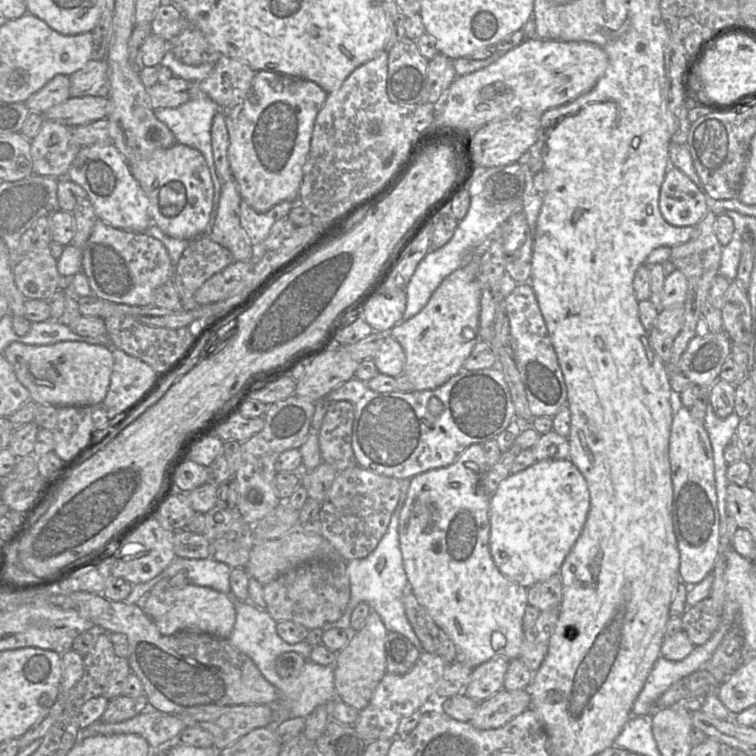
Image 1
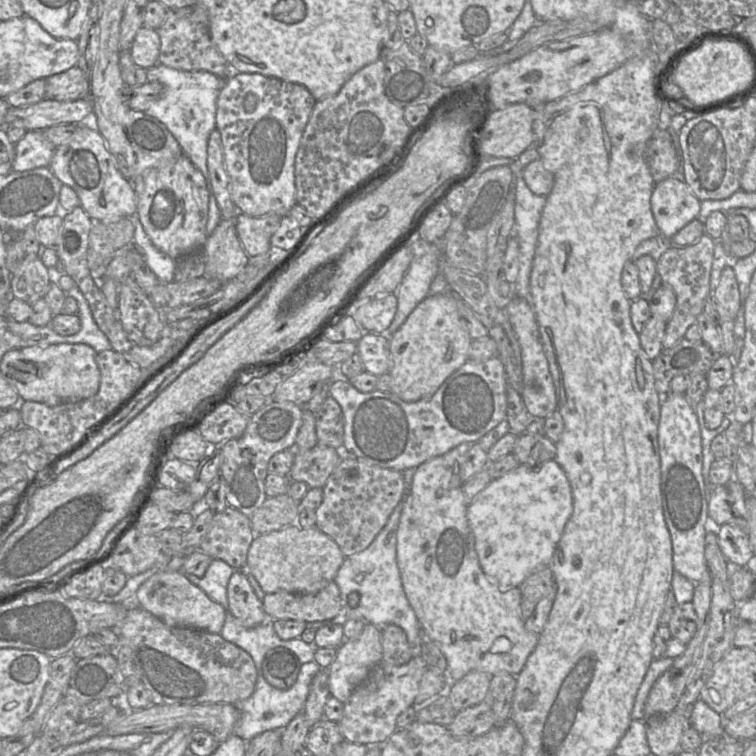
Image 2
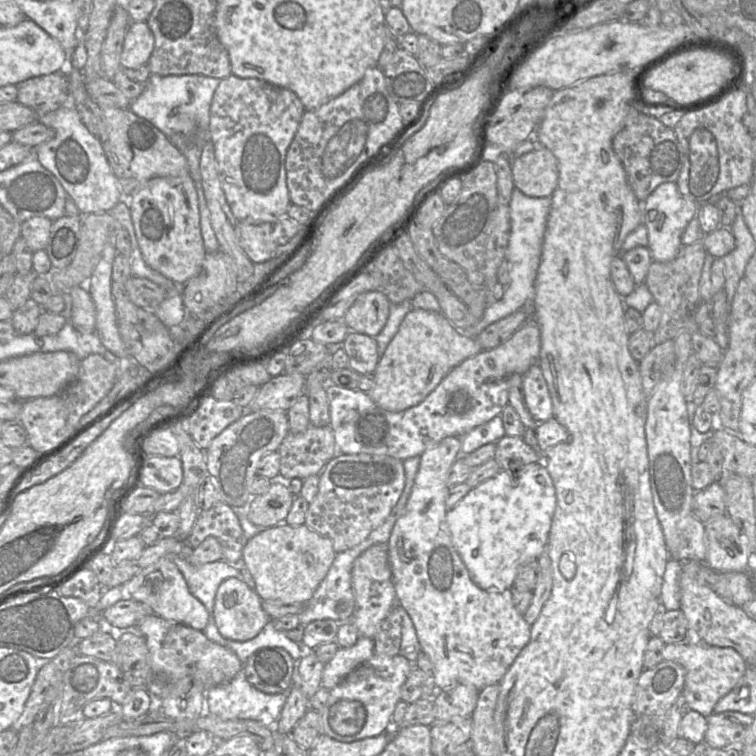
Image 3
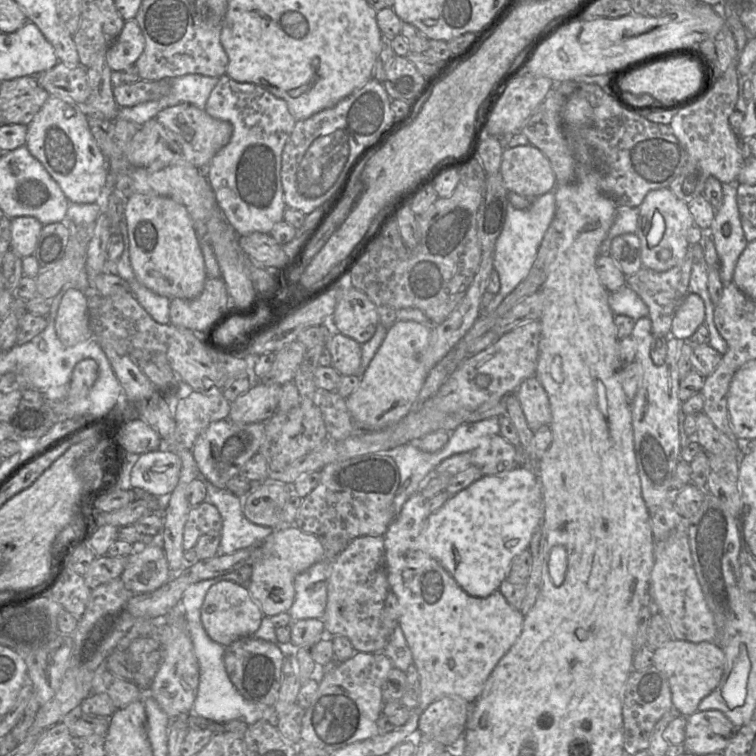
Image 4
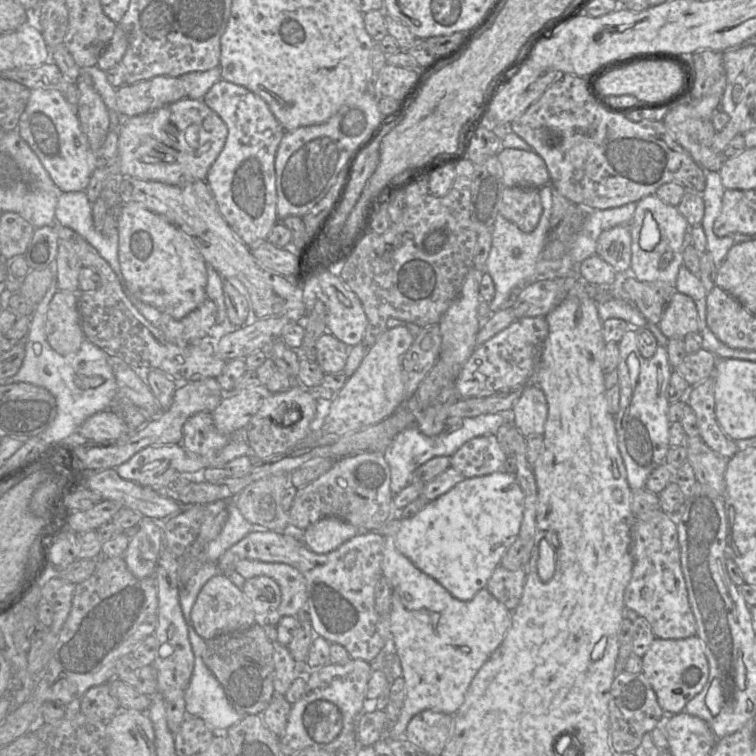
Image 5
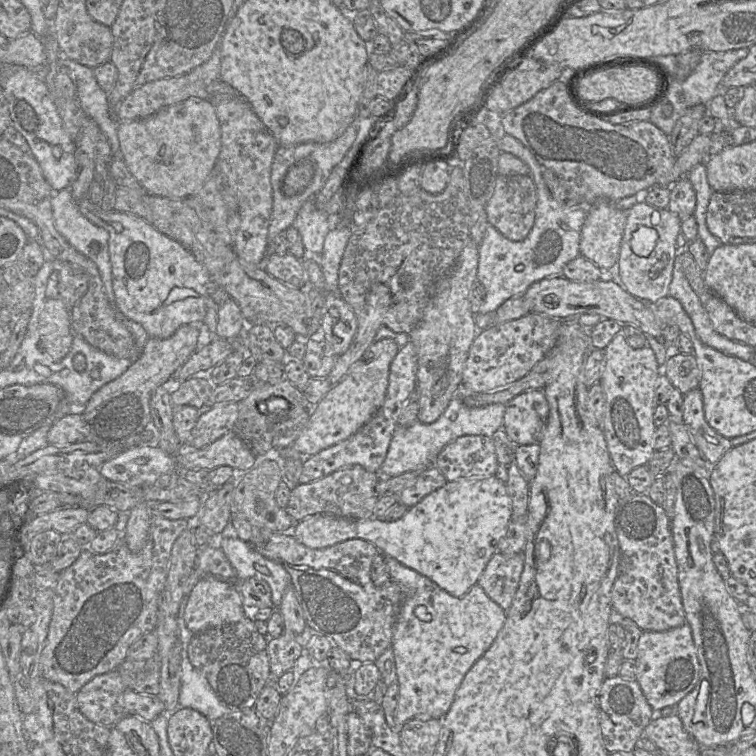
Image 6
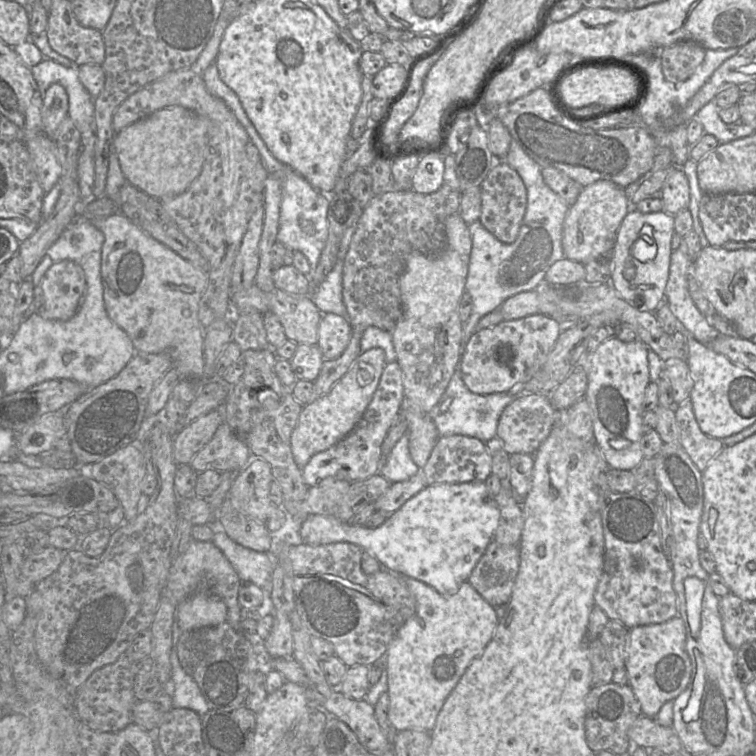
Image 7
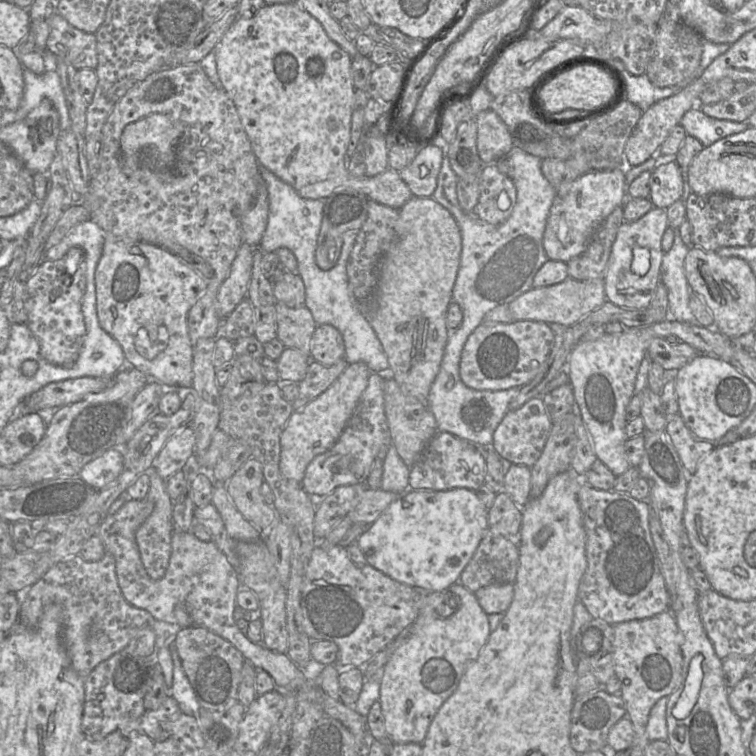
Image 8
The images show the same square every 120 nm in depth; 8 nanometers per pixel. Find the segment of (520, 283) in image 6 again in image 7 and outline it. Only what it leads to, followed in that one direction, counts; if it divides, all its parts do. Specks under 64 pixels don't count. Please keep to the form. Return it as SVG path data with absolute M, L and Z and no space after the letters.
M513 139L504 161L516 170L526 187L526 212L518 236L510 244L499 241L481 223L470 226L472 249L465 292L472 299L472 311L462 326L463 347L474 334L475 327L483 316L499 309L507 298L545 284L548 269L564 258L562 230L569 206L544 182L541 166Z

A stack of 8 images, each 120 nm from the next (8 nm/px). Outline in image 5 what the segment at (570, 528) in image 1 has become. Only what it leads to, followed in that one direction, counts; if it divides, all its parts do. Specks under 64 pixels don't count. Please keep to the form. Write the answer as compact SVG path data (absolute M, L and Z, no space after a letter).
M498 471L498 472L493 472L492 474L488 474L488 475L465 478L463 481L459 482L458 484L456 484L452 489L450 489L448 492L446 492L442 496L438 497L437 499L435 499L433 501L428 502L427 505L421 511L419 511L416 515L414 515L414 516L412 516L410 518L391 518L386 524L383 525L383 527L381 527L381 529L379 529L379 530L371 530L371 531L379 531L384 536L386 536L386 535L393 536L395 538L396 547L399 550L399 552L402 553L405 557L407 557L415 565L415 567L417 567L420 571L422 571L426 575L430 576L434 580L436 580L454 598L456 598L456 599L458 599L460 601L468 601L468 600L471 600L479 590L481 590L481 589L486 587L486 584L487 584L489 578L491 577L494 569L498 565L500 565L500 562L501 562L501 559L502 559L503 555L508 550L508 548L514 543L514 541L519 537L520 526L521 526L521 522L522 522L522 519L523 519L523 510L524 510L524 493L523 493L521 487L518 484L518 481L516 479L515 474L506 473L504 471Z

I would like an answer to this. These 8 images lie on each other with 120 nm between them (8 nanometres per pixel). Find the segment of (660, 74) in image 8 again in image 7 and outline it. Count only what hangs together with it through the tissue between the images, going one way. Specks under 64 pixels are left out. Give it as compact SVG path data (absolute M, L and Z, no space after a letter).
M680 41L658 51L664 78L672 83L689 79L702 64L705 49L693 41Z

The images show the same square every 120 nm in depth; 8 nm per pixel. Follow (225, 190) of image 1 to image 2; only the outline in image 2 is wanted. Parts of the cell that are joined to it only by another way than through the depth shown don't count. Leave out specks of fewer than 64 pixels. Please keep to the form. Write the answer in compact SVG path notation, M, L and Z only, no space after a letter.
M221 219L202 247L205 258L203 277L226 283L248 264L248 256L236 232L235 219Z

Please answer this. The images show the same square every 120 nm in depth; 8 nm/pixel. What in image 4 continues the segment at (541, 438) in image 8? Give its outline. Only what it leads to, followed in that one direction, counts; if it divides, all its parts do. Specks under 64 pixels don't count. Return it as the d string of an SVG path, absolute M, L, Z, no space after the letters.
M535 375L525 379L515 393L531 430L549 426L552 418L549 399Z

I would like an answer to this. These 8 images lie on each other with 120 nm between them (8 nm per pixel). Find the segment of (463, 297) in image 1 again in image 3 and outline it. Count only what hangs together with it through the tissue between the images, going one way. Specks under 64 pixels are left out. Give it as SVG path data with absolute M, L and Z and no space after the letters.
M412 309L406 315L397 334L380 357L373 373L374 386L365 393L381 409L389 412L401 412L421 403L453 368L481 351L483 349L475 338L460 334L441 312Z

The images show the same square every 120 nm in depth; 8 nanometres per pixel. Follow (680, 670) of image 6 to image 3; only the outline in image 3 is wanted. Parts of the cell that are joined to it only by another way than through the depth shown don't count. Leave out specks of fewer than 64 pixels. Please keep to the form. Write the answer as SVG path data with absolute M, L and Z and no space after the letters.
M699 641L666 644L662 655L664 660L674 661L685 668L682 694L689 708L705 717L714 713L715 704L739 683L748 667L747 662L733 648L707 645Z

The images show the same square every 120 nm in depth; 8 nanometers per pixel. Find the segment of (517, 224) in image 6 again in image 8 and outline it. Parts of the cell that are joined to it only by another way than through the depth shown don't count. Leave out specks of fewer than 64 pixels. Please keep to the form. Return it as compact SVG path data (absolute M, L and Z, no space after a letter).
M496 164L483 165L479 191L473 214L492 225L505 222L516 204L517 191L512 179L500 172Z

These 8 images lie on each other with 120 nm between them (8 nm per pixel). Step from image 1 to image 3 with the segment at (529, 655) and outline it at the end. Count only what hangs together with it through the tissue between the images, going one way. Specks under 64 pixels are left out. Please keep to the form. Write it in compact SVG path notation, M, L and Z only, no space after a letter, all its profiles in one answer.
M450 436L421 454L419 469L404 513L395 522L390 534L388 557L396 598L413 622L421 650L434 665L436 686L445 689L471 684L481 690L501 681L528 644L531 625L516 610L511 589L484 590L471 580L468 569L453 544L446 524L446 498L449 490L447 479L460 448L459 438Z

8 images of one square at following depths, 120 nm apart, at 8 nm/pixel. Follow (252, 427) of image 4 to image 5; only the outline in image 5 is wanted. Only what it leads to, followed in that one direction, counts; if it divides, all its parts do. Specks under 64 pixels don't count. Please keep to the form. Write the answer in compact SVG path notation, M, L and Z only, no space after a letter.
M198 412L189 417L183 425L183 438L180 445L191 454L210 457L224 448L230 441L230 435L224 435L216 429L211 413Z

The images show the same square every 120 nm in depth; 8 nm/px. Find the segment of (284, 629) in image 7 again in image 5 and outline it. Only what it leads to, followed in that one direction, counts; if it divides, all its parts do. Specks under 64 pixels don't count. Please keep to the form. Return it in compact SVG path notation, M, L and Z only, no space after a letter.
M274 642L274 690L285 695L291 684L300 677L307 663L296 661L289 649L278 642Z

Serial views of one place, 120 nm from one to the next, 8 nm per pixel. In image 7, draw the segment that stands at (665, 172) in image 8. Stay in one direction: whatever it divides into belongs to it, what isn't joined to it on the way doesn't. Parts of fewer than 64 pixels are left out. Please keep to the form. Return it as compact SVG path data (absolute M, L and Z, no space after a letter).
M670 166L664 185L661 189L663 211L676 215L680 211L687 210L690 204L690 187L685 173L680 167Z

